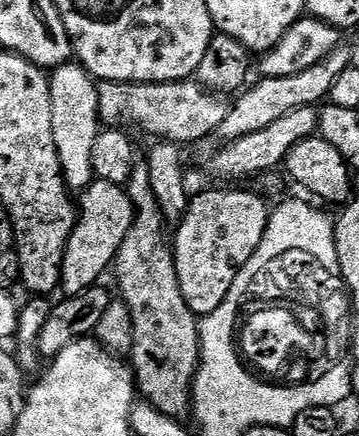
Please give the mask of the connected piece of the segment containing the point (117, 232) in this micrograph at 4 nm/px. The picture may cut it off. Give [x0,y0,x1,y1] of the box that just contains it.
[60,180,134,296]

